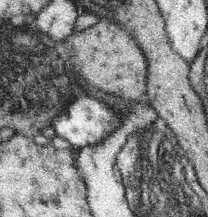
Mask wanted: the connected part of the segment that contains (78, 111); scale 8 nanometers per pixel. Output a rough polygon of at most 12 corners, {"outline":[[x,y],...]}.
{"outline":[[86,94],[53,118],[55,136],[77,149],[98,144],[119,114]]}

